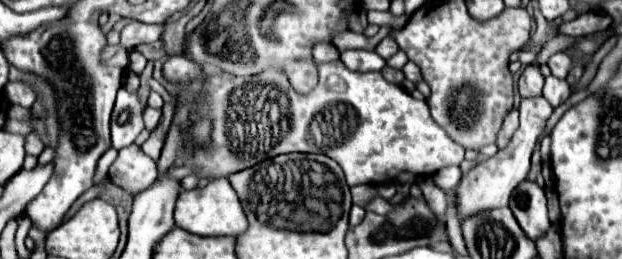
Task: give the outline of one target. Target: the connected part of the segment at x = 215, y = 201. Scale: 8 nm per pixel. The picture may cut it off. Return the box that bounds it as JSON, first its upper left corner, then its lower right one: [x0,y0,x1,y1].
[175,178,247,236]

